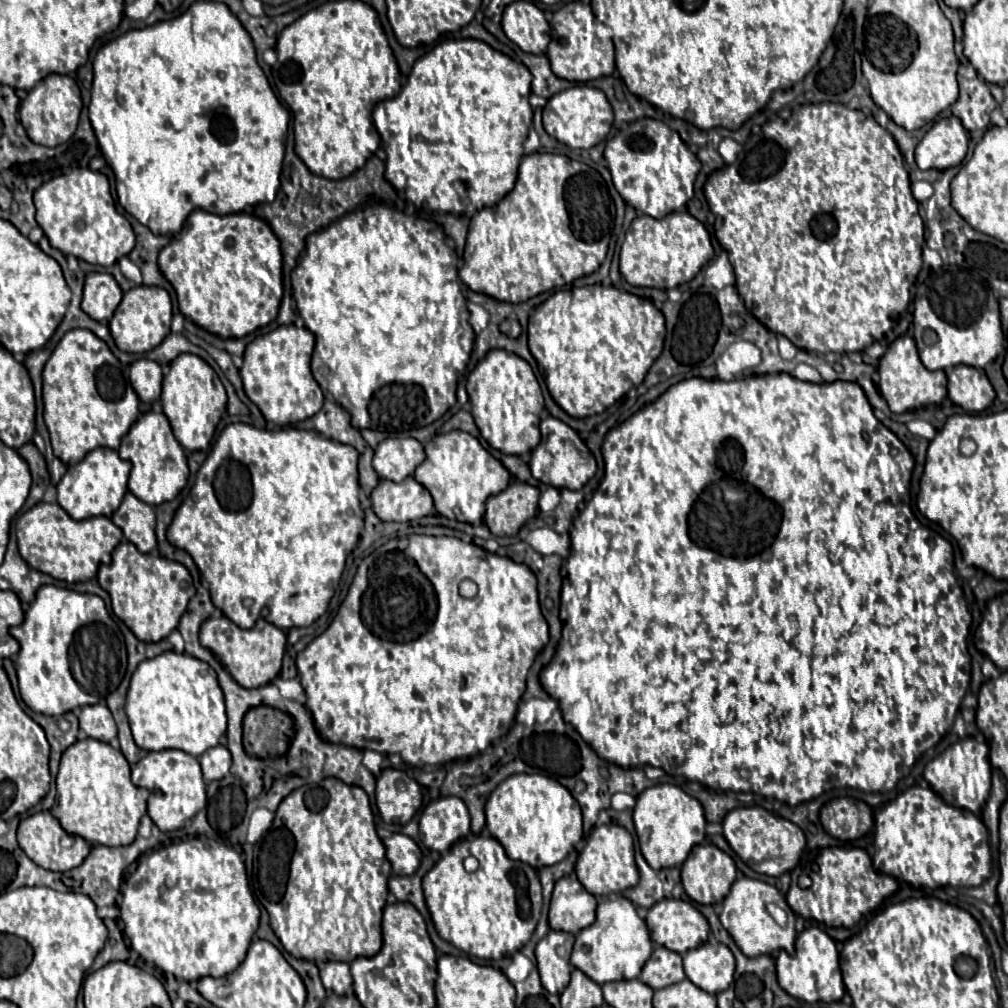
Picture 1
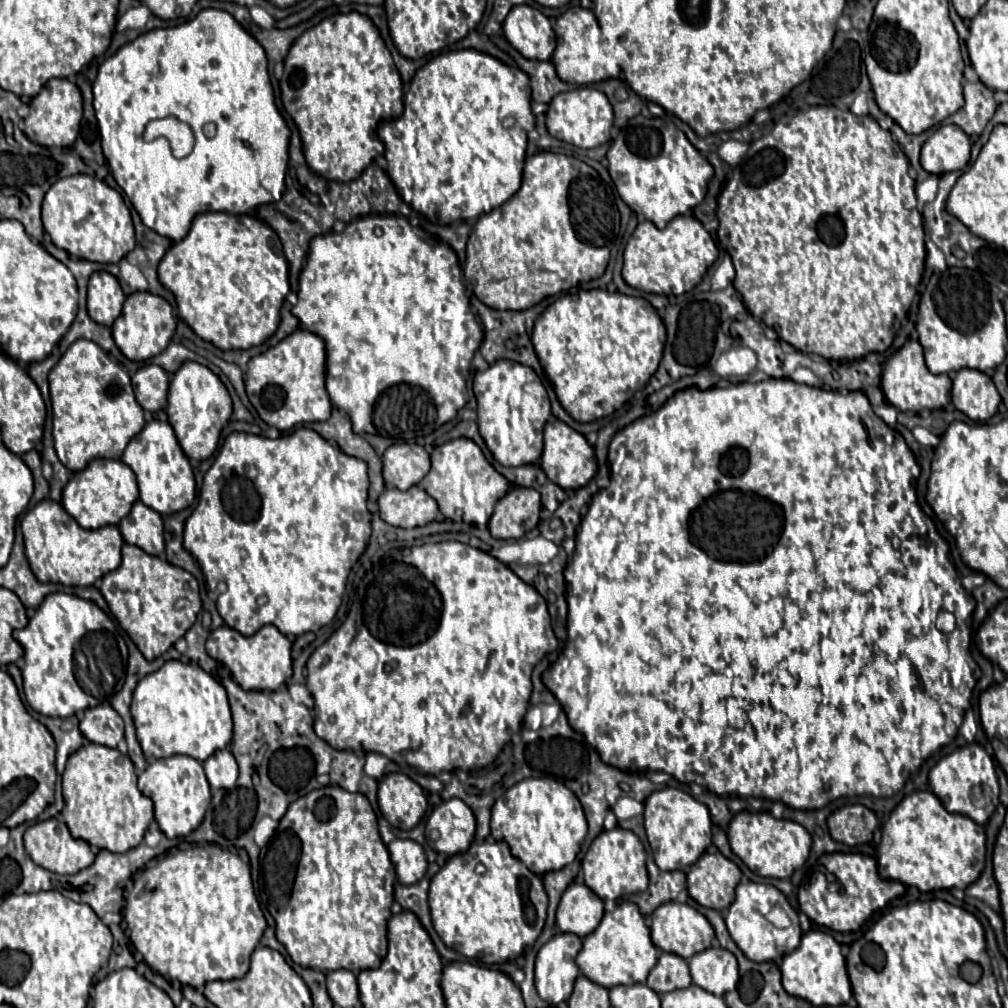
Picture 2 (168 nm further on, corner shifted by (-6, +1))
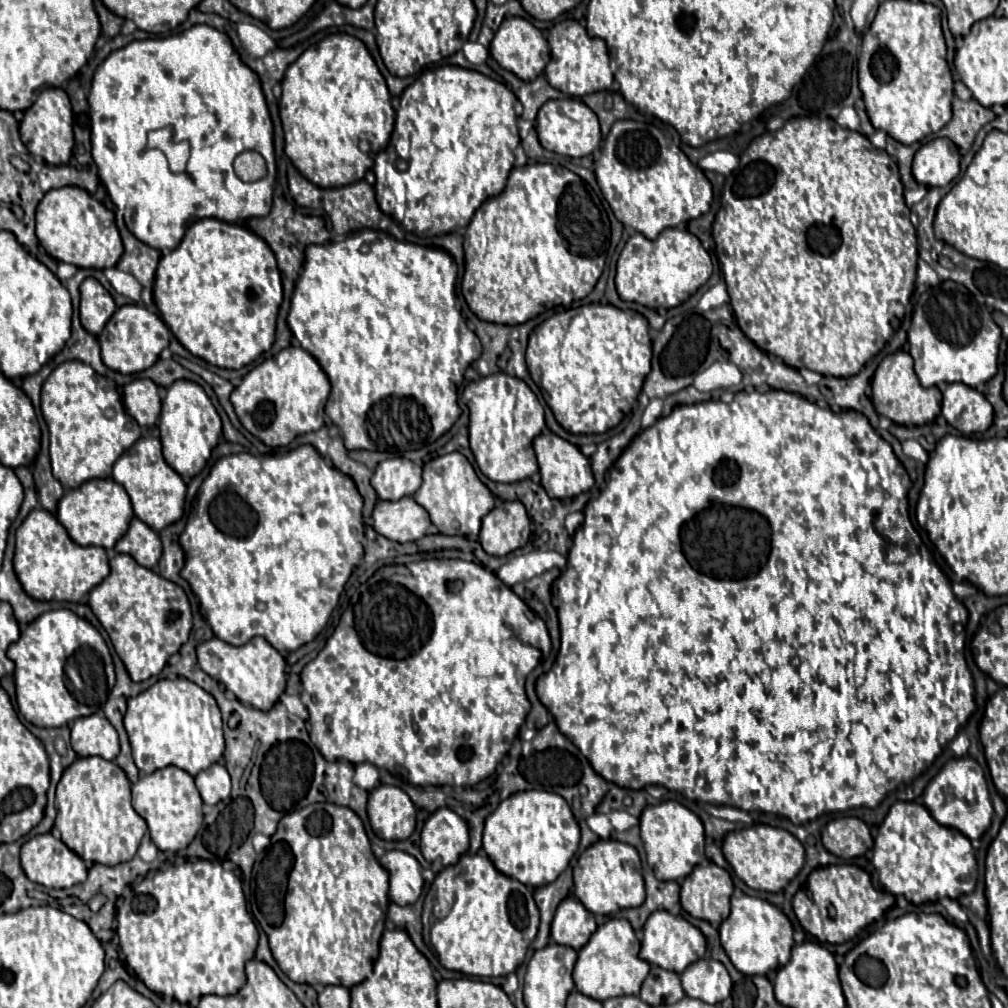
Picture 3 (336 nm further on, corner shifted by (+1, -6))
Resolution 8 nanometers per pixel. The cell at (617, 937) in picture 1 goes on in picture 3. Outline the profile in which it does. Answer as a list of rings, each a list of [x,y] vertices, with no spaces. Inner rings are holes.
[[[610,918],[590,936],[590,940],[578,952],[578,960],[574,966],[574,984],[578,992],[604,1002],[612,996],[638,994],[646,974],[650,972],[650,964],[638,956],[640,942],[634,936],[634,930],[626,918]]]

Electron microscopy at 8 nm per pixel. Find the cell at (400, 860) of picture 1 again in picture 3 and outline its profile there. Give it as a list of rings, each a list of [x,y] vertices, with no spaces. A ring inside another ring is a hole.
[[[390,850],[380,858],[380,864],[390,874],[392,902],[398,902],[398,906],[406,906],[406,902],[416,902],[424,886],[420,862],[408,852]]]

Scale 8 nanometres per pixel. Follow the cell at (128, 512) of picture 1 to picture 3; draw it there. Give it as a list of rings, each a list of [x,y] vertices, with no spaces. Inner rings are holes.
[[[132,518],[126,534],[116,542],[114,550],[122,554],[130,554],[140,566],[154,570],[162,554],[162,544],[160,544],[158,532],[154,532],[142,520]]]

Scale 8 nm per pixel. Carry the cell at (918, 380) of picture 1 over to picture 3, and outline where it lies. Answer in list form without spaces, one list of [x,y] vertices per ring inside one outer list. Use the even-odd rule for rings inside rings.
[[[898,350],[886,356],[876,368],[872,380],[872,402],[880,416],[904,426],[922,426],[932,422],[940,414],[942,392],[938,388],[924,388],[914,374],[914,360],[906,350]]]

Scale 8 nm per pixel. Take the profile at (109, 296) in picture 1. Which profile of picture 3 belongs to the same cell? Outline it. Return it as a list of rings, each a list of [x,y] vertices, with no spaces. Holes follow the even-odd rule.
[[[86,278],[82,282],[80,296],[82,296],[82,300],[80,300],[82,326],[86,330],[90,330],[90,334],[98,336],[104,330],[108,318],[116,310],[114,298],[96,278]]]

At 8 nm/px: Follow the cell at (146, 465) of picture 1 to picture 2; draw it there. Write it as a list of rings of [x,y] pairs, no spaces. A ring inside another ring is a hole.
[[[149,421],[139,435],[135,435],[127,449],[123,451],[121,461],[129,465],[137,477],[141,501],[147,507],[153,507],[161,515],[171,515],[189,507],[195,499],[195,477],[189,465],[189,459],[181,451],[175,433],[169,423]]]

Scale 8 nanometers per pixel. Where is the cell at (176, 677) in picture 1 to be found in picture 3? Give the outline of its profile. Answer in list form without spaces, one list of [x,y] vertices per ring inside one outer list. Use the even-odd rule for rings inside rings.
[[[162,678],[130,698],[124,726],[132,744],[134,762],[146,774],[164,766],[176,766],[196,776],[224,754],[220,708],[206,690],[188,678]]]

